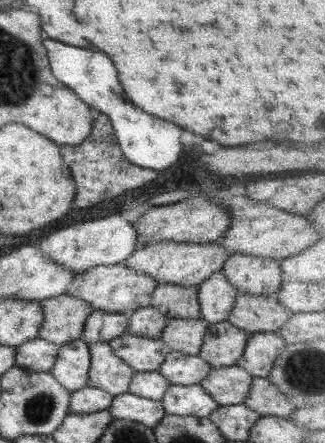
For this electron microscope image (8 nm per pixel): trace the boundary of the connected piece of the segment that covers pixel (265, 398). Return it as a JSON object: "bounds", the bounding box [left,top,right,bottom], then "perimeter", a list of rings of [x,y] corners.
{"bounds":[241,378,294,417],"perimeter":[[[267,378],[251,379],[250,390],[241,402],[246,408],[254,410],[260,417],[288,417],[293,412],[294,406]]]}

